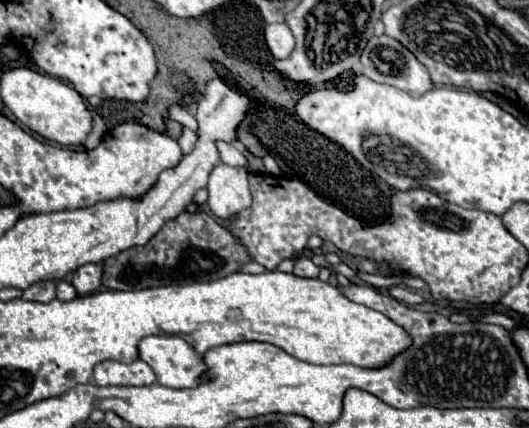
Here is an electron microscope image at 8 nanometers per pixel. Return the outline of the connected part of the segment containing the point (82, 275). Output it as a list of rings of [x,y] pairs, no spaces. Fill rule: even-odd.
[[[101,263],[83,265],[73,273],[73,287],[79,295],[93,293],[101,287]]]

